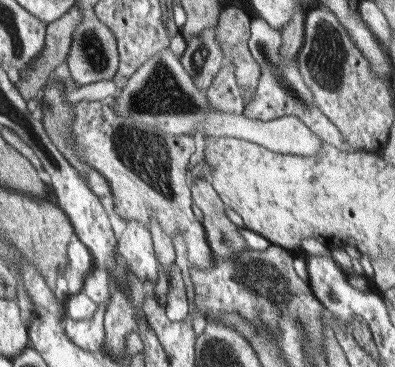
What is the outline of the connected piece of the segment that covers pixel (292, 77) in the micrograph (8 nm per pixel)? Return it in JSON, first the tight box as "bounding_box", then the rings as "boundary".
{"bounding_box":[243,17,350,152],"boundary":[[[255,17],[250,24],[251,36],[247,40],[248,48],[252,53],[253,59],[260,65],[260,80],[258,80],[257,90],[254,100],[244,105],[243,115],[252,120],[262,120],[267,123],[268,120],[275,120],[283,116],[296,116],[304,122],[304,125],[316,133],[318,138],[322,138],[326,144],[336,147],[340,152],[350,150],[348,141],[344,139],[344,135],[318,108],[314,94],[310,92],[310,88],[304,84],[300,70],[298,70],[298,62],[295,59],[292,64],[286,64],[280,56],[280,45],[282,45],[281,31],[272,28],[264,18]]]}

